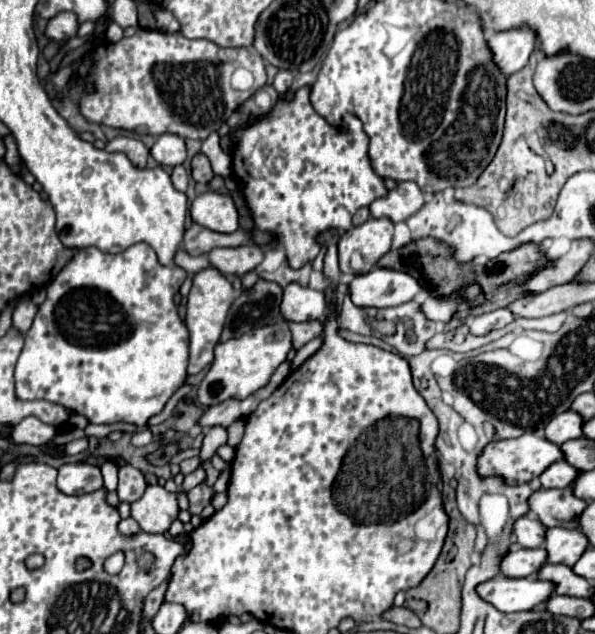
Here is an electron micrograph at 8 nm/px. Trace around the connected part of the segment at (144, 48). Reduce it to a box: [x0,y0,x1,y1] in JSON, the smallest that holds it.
[69,29,267,139]

